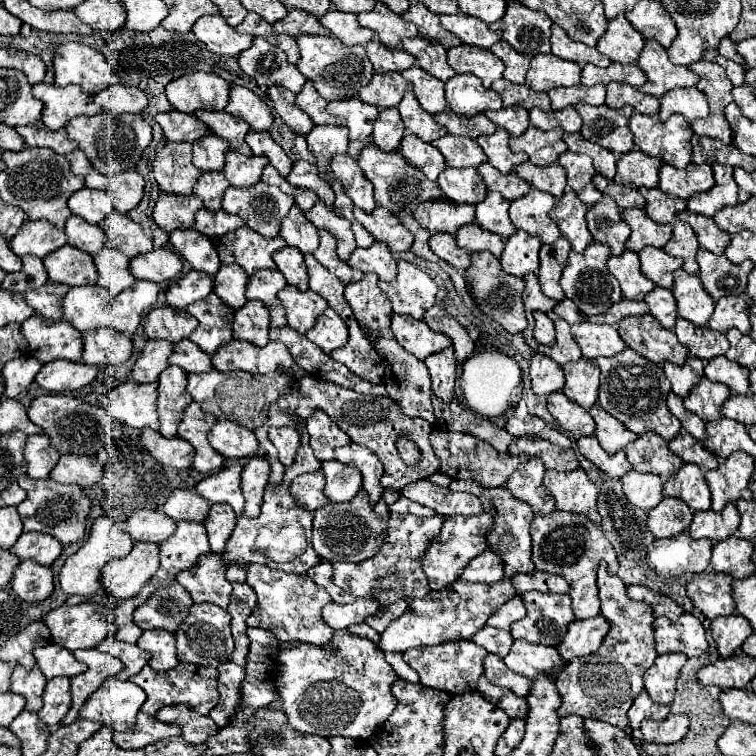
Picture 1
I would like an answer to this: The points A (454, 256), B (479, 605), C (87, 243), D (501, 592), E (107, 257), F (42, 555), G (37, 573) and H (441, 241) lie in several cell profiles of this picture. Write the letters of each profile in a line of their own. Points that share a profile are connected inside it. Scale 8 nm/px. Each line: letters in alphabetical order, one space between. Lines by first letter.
A H
B D
C
E
F
G

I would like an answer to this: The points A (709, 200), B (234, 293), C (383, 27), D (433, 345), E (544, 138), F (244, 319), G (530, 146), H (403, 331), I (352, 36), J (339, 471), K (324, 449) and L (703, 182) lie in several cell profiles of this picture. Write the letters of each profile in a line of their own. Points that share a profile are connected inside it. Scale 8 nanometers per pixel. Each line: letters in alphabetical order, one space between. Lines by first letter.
A
B
C
D H
E G
F
I
J
K
L

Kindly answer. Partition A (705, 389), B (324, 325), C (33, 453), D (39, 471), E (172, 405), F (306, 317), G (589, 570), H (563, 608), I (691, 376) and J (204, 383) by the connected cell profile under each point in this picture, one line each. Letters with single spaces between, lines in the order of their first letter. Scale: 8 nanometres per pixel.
A
B
C D
E
F
G
H
I
J

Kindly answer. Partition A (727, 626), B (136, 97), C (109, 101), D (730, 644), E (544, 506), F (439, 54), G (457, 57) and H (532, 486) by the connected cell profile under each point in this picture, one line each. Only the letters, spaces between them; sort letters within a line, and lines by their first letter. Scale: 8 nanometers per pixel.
A D
B C
E H
F
G

